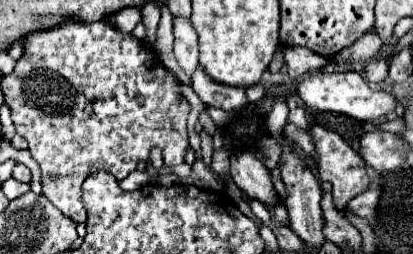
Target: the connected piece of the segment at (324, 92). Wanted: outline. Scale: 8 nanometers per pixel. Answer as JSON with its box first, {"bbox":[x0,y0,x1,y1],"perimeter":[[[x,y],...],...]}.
{"bbox":[299,71,395,121],"perimeter":[[[355,71],[331,73],[331,75],[313,73],[311,77],[299,83],[299,95],[311,111],[335,111],[335,113],[349,115],[357,121],[377,121],[379,117],[385,117],[389,111],[395,109],[395,99],[389,93],[369,89],[367,81]]]}

